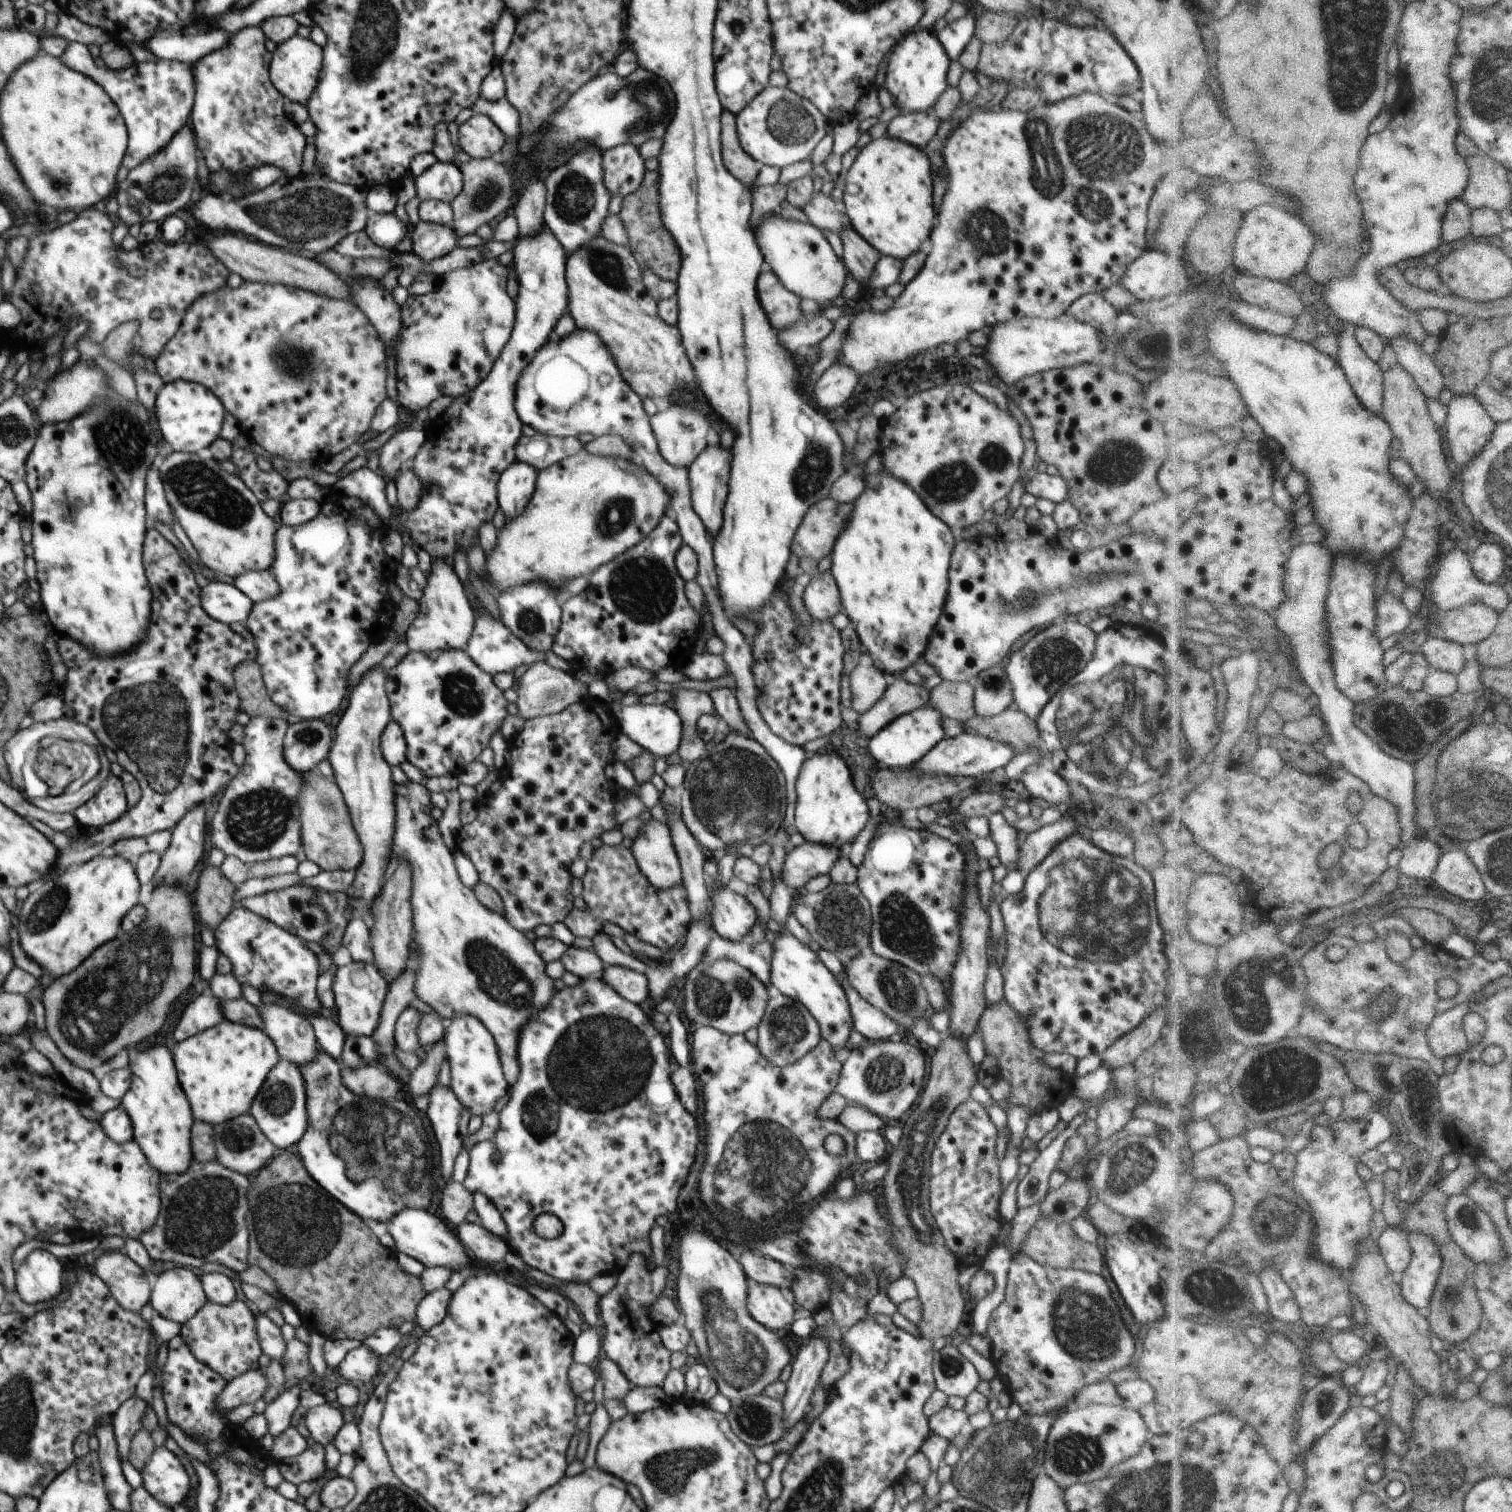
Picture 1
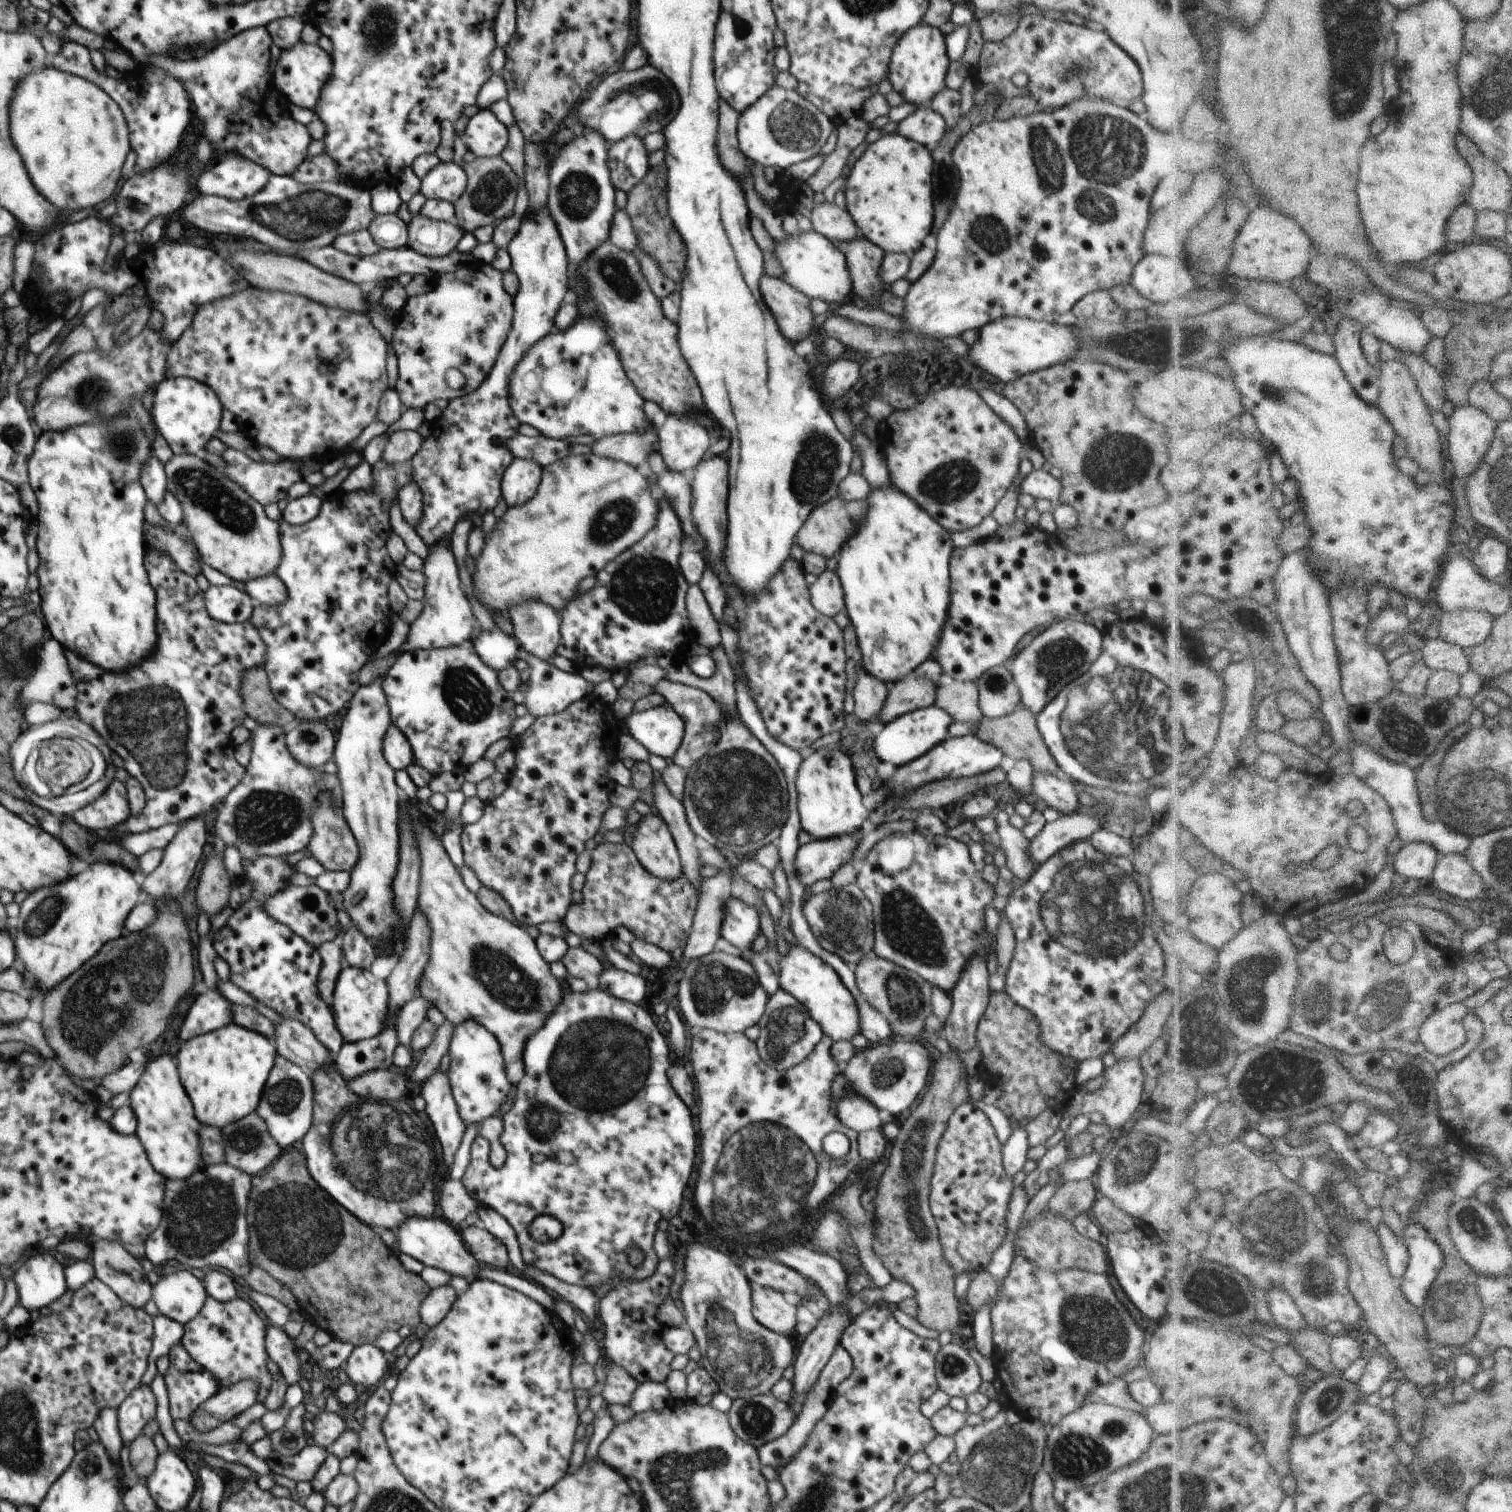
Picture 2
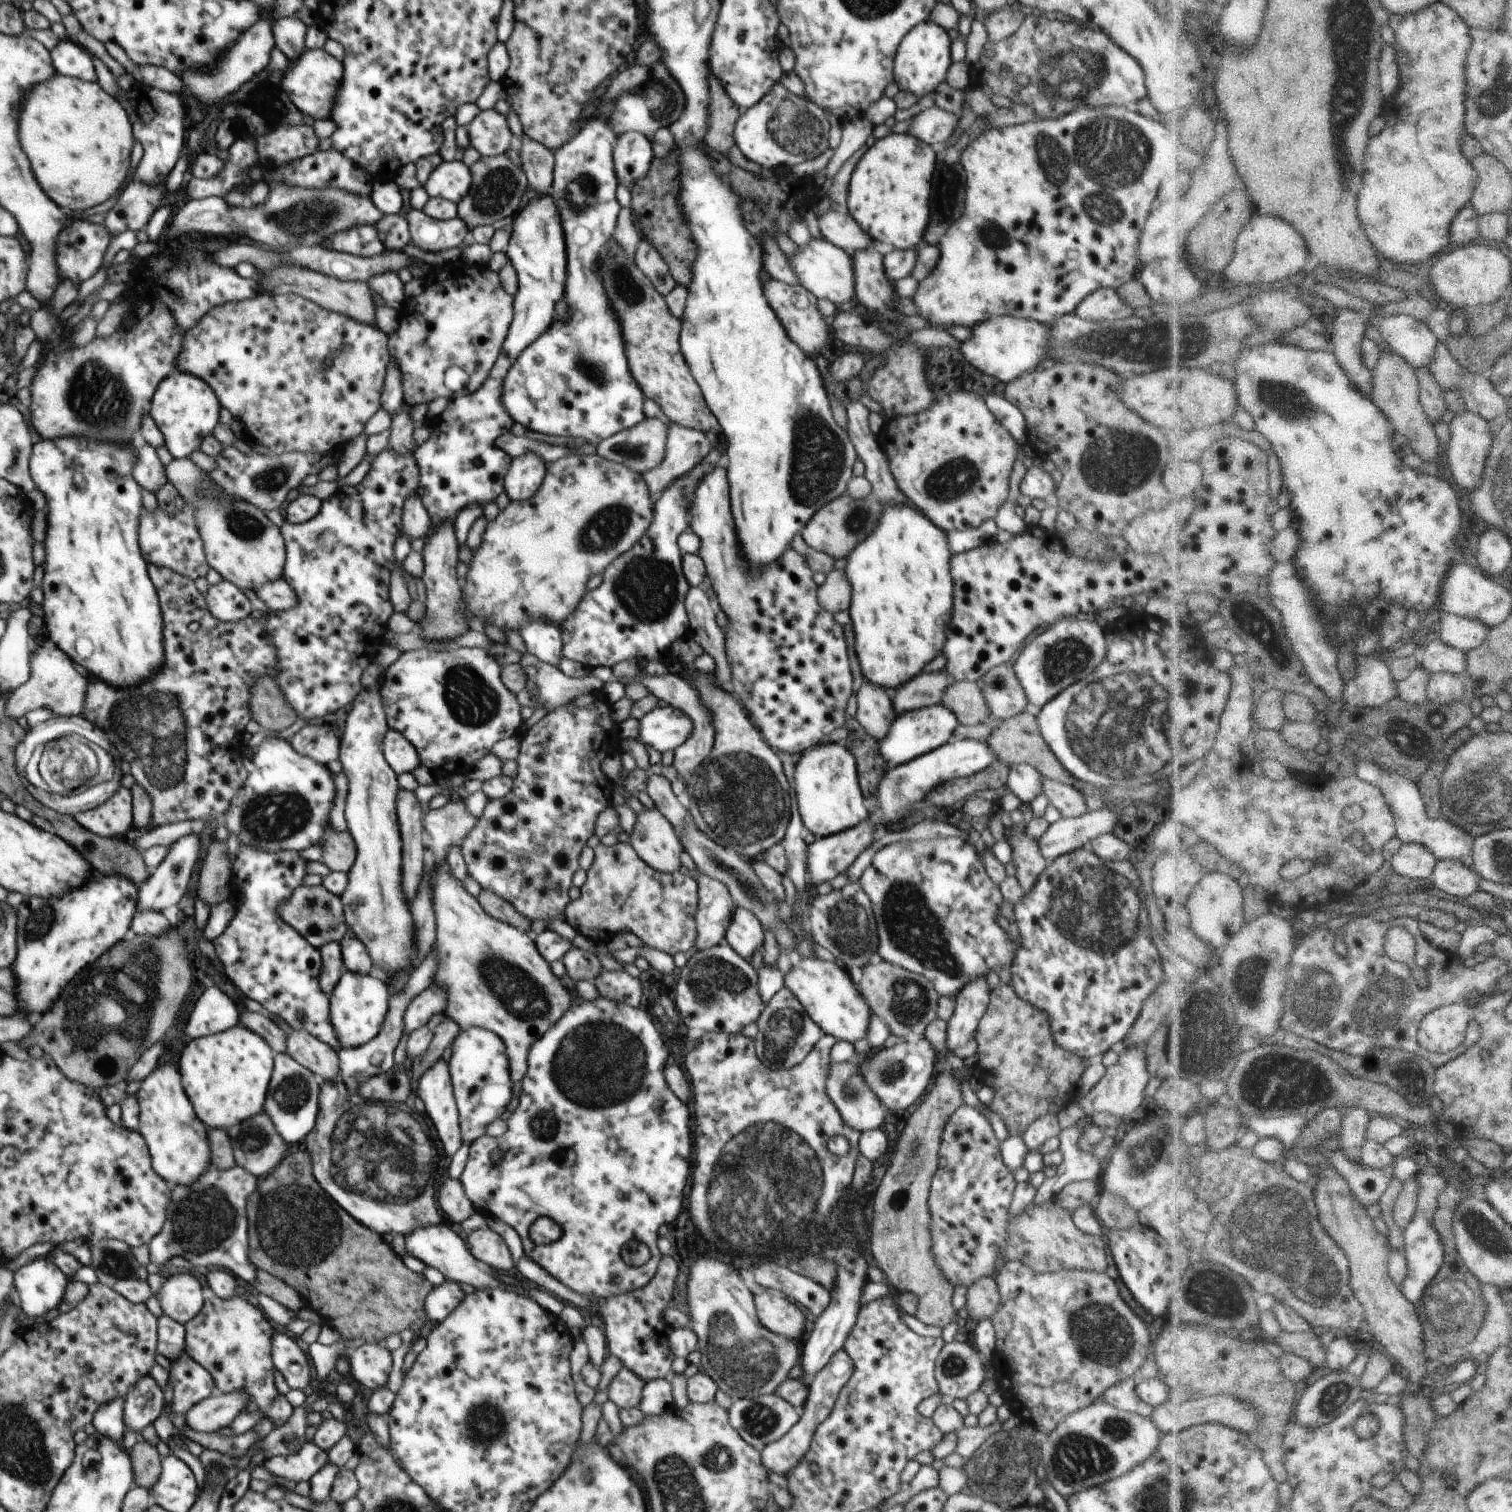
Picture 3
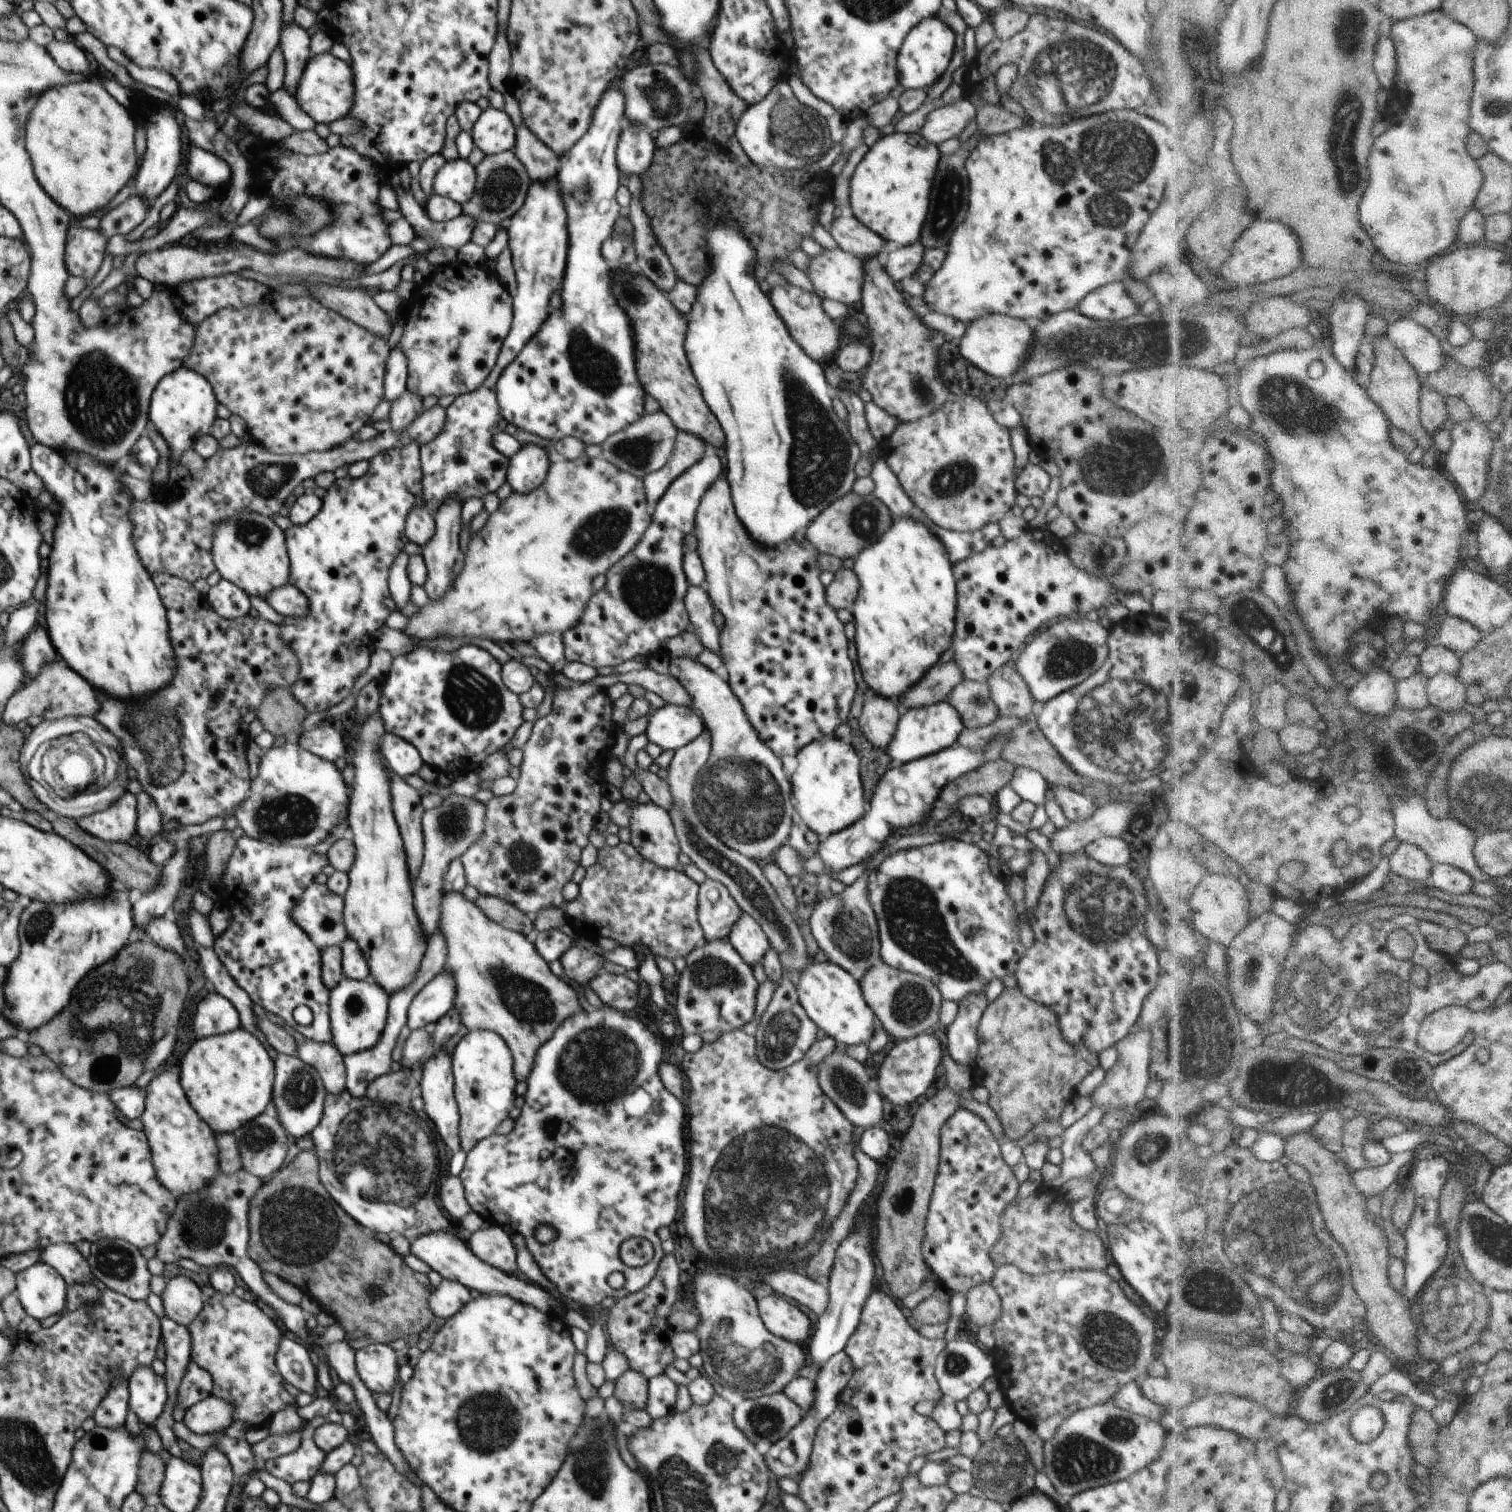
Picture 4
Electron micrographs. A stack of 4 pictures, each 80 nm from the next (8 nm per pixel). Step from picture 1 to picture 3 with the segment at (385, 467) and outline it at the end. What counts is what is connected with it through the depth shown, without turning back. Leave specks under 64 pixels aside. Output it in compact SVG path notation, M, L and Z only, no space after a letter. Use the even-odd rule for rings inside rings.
M404 402L403 406L390 418L391 432L388 449L396 451L399 455L414 452L412 432L414 432L415 424L410 417L411 408L412 406Z

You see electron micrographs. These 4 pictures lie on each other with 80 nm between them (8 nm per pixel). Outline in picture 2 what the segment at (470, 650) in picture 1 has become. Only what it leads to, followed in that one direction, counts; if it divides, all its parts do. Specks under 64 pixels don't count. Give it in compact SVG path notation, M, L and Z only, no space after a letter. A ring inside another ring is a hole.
M499 628L493 632L480 632L472 641L472 646L478 656L498 672L514 665L512 662L515 662L514 658L520 649L516 638L508 636Z

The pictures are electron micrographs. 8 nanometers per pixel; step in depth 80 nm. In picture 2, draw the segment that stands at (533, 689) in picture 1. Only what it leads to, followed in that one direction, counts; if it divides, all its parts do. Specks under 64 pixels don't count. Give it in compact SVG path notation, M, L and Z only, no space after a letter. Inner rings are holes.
M521 648L516 653L515 660L524 660L529 664L530 677L526 685L529 685L528 691L525 692L525 702L524 705L528 708L530 714L535 717L556 714L557 712L562 712L565 708L568 708L573 702L577 700L582 700L585 696L589 696L593 693L595 689L595 684L586 681L578 673L567 673L558 669L552 663L546 662L530 652L526 652L524 648Z

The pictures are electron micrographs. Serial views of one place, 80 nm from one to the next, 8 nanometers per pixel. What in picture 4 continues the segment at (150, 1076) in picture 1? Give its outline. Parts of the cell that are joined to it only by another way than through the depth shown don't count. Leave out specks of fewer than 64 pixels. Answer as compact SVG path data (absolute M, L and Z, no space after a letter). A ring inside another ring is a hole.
M176 1073L157 1074L145 1091L147 1097L141 1119L158 1182L176 1199L205 1189L220 1172L216 1134L192 1108Z

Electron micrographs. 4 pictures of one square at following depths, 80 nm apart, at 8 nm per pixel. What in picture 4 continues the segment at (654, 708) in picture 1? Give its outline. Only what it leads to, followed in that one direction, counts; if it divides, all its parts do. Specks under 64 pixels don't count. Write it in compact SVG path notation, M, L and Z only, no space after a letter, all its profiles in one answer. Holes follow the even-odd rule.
M664 705L649 718L645 734L662 750L678 750L705 732L701 715L692 706Z

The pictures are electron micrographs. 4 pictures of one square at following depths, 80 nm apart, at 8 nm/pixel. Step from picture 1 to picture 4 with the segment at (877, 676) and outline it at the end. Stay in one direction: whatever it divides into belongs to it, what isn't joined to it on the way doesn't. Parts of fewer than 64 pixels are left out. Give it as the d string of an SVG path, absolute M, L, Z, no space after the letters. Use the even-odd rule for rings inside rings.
M876 695L872 702L864 702L859 725L872 746L886 752L893 741L900 714L894 703L886 697Z

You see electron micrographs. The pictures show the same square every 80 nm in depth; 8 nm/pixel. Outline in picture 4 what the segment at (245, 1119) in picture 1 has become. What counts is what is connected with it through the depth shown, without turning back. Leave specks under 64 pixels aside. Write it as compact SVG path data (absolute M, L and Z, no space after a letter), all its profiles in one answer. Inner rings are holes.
M267 1111L234 1132L243 1168L258 1178L270 1178L285 1164L290 1136L274 1113Z

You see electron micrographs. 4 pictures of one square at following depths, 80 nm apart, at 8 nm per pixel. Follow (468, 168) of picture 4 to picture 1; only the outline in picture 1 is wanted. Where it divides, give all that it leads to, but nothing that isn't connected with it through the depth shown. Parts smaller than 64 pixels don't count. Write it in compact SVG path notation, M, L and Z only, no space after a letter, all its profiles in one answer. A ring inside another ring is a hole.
M436 161L415 178L417 196L420 200L441 200L451 203L463 189L463 174L454 162Z

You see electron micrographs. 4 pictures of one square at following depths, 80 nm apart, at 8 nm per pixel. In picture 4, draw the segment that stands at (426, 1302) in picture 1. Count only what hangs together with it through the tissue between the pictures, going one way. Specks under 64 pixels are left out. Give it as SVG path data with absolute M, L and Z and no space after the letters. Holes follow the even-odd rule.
M443 1279L430 1295L429 1307L435 1316L449 1319L472 1299L470 1290L463 1284L450 1279Z

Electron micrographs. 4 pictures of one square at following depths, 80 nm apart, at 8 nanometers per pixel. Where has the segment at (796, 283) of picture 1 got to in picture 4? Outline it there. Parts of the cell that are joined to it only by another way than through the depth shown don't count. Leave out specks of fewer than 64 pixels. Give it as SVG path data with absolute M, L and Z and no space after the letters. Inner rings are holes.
M838 248L836 250L824 249L822 254L811 258L808 274L813 282L816 294L823 299L834 299L849 306L860 302L863 282L865 281L864 261L849 252Z

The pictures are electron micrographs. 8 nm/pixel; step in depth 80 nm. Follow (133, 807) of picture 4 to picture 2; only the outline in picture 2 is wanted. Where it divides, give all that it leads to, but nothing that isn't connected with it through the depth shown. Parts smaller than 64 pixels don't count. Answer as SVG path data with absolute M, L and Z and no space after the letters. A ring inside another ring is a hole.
M114 780L107 791L92 804L77 810L73 819L89 831L110 834L131 815L125 784Z

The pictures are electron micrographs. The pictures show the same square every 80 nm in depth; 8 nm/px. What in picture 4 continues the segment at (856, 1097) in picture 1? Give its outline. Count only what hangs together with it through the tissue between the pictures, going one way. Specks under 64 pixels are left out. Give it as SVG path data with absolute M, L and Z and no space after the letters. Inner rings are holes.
M931 1030L914 1038L901 1040L882 1062L875 1087L881 1096L885 1096L895 1105L896 1109L906 1107L930 1088L930 1084L936 1078L936 1068L941 1063L941 1058L942 1042Z

